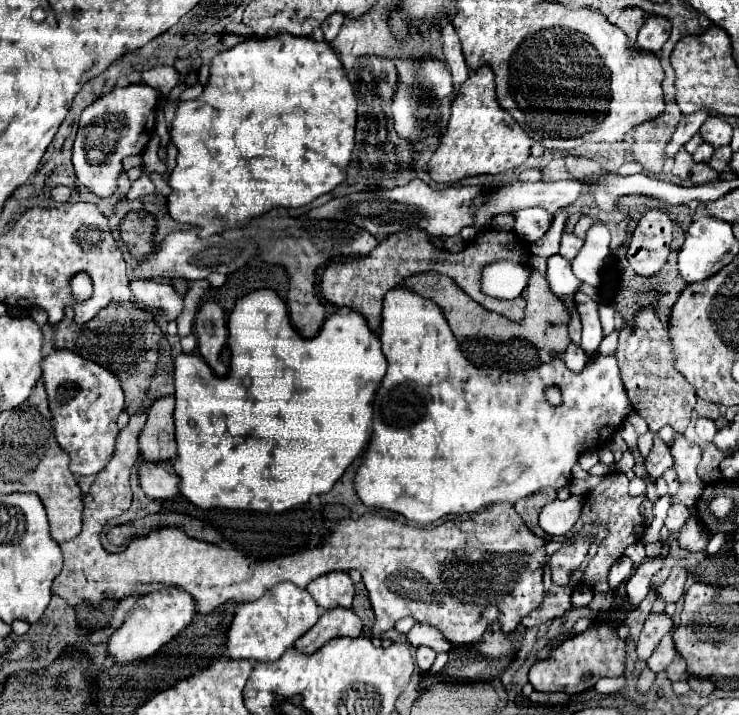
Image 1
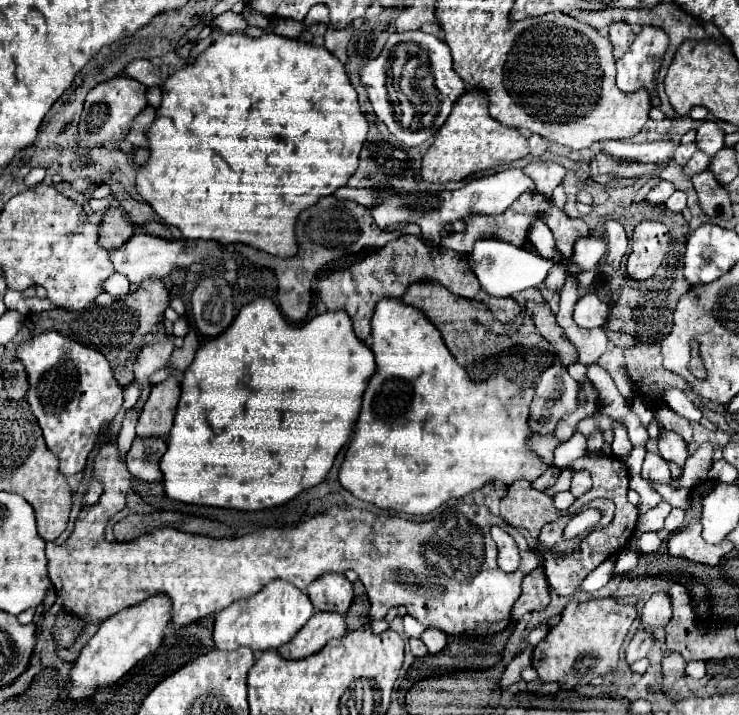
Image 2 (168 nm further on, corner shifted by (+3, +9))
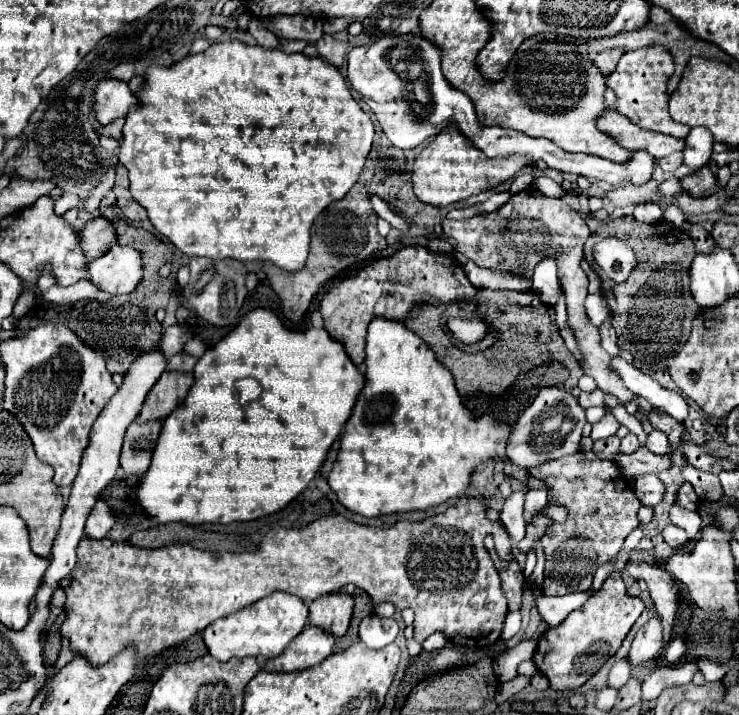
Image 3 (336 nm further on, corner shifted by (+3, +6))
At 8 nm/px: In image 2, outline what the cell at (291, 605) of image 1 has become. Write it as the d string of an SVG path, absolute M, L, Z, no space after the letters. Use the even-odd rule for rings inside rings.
M273 580L261 592L257 592L257 596L237 600L229 608L215 614L213 642L217 650L237 650L241 646L255 652L277 650L289 642L313 614L315 608L309 604L309 596L303 590L293 588L293 584L285 580Z

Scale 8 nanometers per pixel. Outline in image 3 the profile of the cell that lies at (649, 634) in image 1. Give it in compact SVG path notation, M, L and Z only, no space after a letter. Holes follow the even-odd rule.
M623 657L609 671L607 683L609 683L609 687L619 689L619 687L623 687L629 681L629 677L631 677L631 663L629 663L629 657Z

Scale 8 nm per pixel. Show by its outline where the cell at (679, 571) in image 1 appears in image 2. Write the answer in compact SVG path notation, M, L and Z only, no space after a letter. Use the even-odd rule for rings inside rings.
M665 592L653 594L643 608L641 628L655 634L659 628L665 628L669 620L671 620L671 600L669 600L669 596L665 596Z

